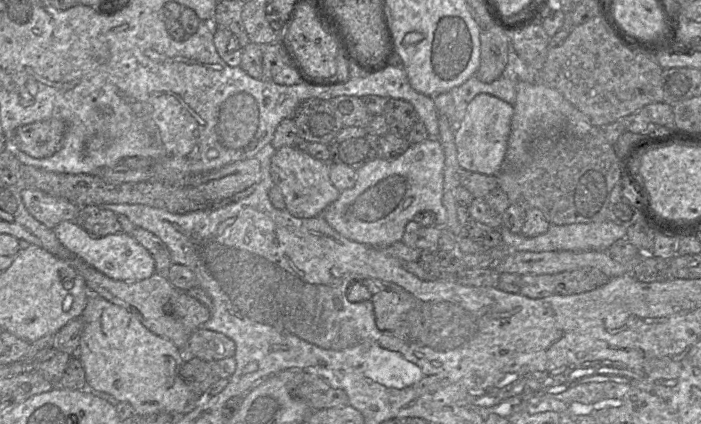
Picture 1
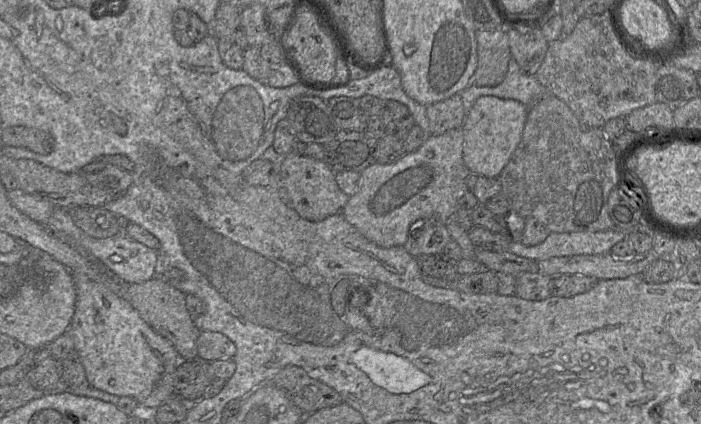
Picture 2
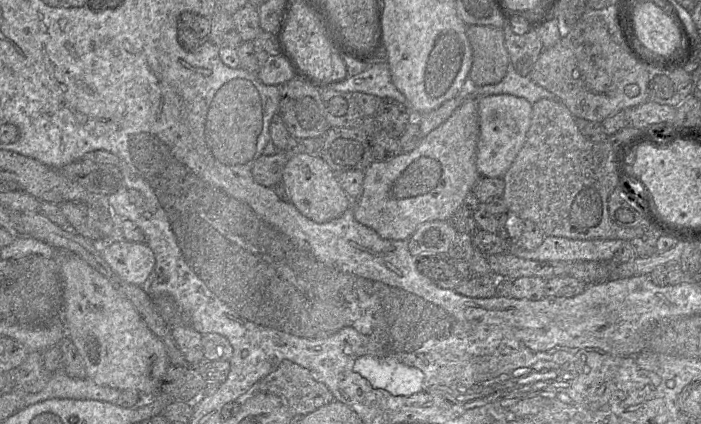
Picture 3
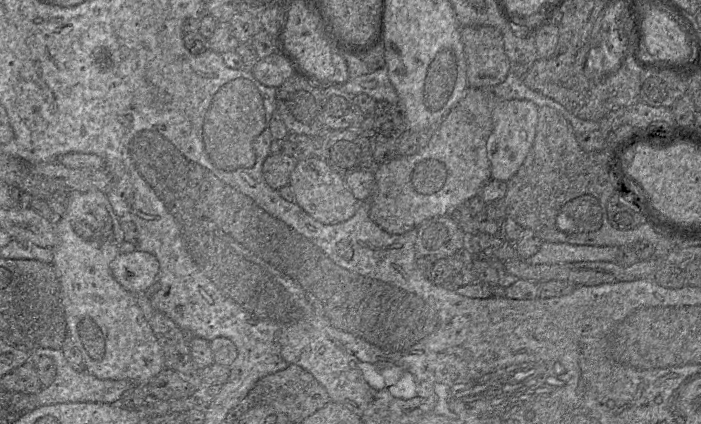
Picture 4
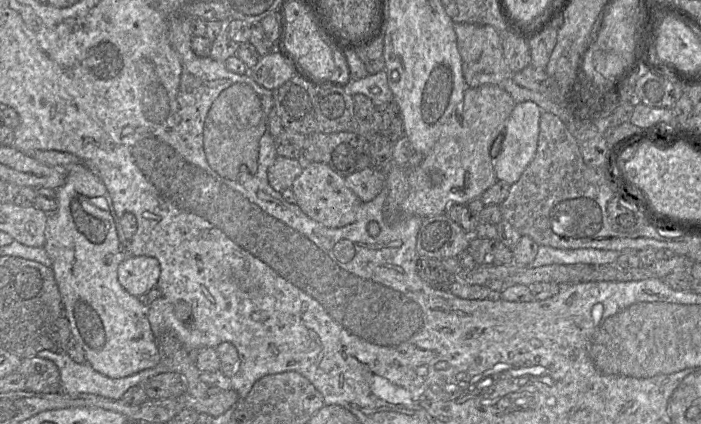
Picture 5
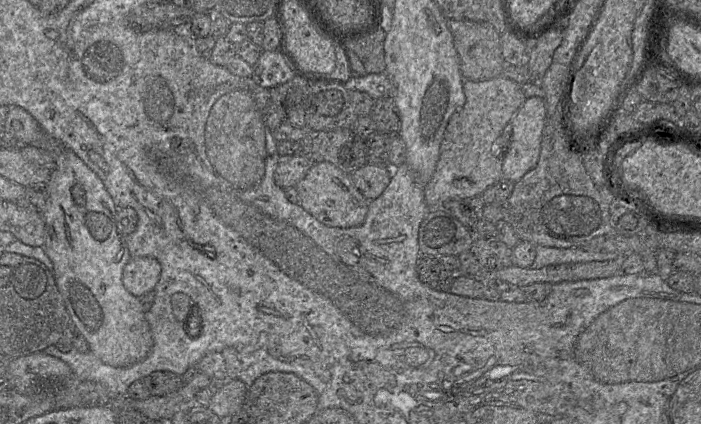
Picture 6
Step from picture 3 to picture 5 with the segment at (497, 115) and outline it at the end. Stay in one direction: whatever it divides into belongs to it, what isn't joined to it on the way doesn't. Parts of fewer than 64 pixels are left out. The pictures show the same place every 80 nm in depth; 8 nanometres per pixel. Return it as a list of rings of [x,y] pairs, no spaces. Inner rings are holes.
[[[524,101],[515,104],[513,111],[505,122],[505,127],[500,134],[505,135],[498,150],[498,155],[493,157],[496,152],[498,142],[493,142],[490,155],[498,181],[507,182],[509,185],[519,180],[524,170],[533,160],[538,146],[541,108],[533,101]]]

